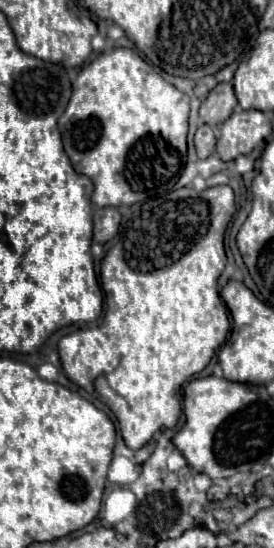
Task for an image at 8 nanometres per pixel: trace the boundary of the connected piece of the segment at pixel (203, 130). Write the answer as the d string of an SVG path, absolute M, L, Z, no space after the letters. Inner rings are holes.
M210 125L198 127L198 131L196 131L196 135L194 135L194 145L196 145L196 151L198 151L198 157L200 157L200 159L210 157L212 151L214 151L214 145L216 145L214 129L212 129Z

